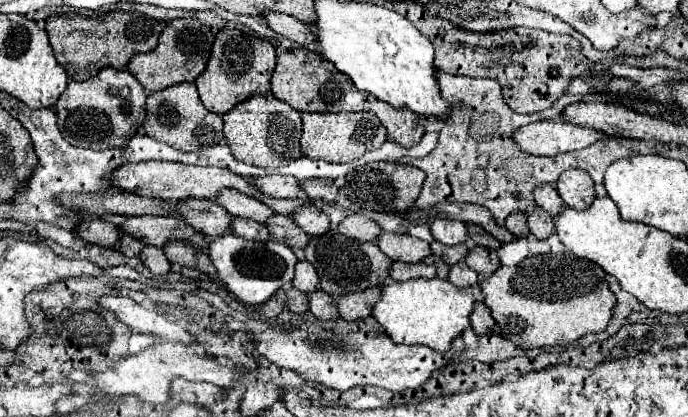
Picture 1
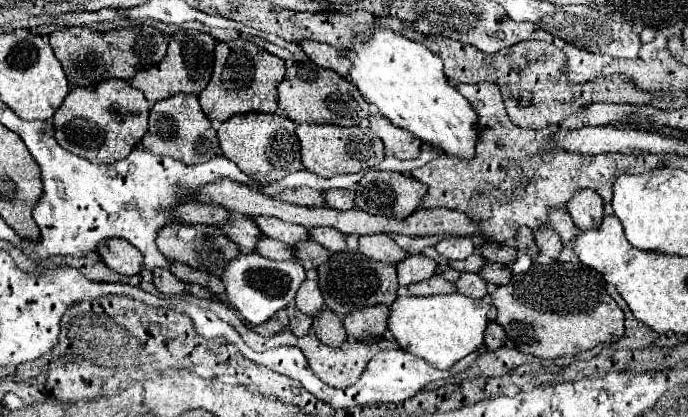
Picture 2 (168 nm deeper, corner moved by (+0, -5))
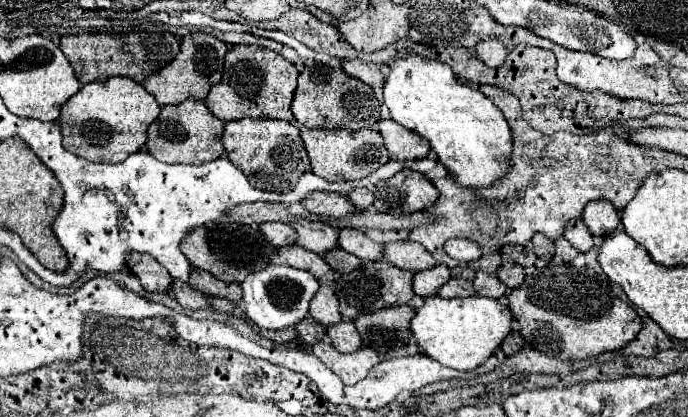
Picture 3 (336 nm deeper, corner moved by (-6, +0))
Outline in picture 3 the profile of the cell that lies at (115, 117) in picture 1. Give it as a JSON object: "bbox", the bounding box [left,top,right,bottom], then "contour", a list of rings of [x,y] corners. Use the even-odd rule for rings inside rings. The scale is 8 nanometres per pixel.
{"bbox":[59,77,159,163],"contour":[[[111,77],[107,81],[89,83],[61,109],[59,125],[63,147],[87,161],[121,163],[131,153],[141,151],[147,141],[147,127],[157,119],[159,111],[155,97],[129,77]]]}

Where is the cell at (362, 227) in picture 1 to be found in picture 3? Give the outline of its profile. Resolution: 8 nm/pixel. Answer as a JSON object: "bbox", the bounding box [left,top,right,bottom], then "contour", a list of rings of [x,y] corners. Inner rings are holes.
{"bbox":[385,241,437,273],"contour":[[[413,241],[387,243],[385,245],[385,261],[391,261],[397,267],[413,271],[413,273],[425,271],[425,269],[437,265],[435,257],[425,247],[421,247],[419,243],[413,243]]]}

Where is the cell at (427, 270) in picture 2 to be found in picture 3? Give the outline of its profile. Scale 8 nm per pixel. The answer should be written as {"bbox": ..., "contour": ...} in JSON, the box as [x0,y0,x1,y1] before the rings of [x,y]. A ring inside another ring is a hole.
{"bbox":[413,265,451,297],"contour":[[[437,265],[433,269],[415,273],[415,277],[413,277],[413,291],[417,295],[421,295],[421,297],[437,295],[439,287],[443,287],[449,279],[451,279],[451,271],[447,269],[447,265]]]}

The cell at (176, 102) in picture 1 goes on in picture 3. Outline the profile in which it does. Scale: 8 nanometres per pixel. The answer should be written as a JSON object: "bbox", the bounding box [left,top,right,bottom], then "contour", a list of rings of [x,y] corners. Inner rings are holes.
{"bbox":[147,99,225,165],"contour":[[[187,99],[179,105],[165,105],[159,117],[147,129],[147,149],[149,153],[163,163],[183,163],[183,165],[201,165],[213,159],[219,159],[225,149],[221,143],[223,121],[217,119],[205,103],[197,99]]]}

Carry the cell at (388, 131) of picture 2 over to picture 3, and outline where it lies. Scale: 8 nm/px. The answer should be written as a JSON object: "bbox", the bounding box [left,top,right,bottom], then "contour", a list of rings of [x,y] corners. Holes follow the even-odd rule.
{"bbox":[379,121,429,161],"contour":[[[381,121],[379,133],[385,139],[385,147],[391,155],[391,159],[407,161],[407,159],[425,159],[429,153],[429,143],[421,139],[415,131],[409,131],[401,127],[395,121]]]}

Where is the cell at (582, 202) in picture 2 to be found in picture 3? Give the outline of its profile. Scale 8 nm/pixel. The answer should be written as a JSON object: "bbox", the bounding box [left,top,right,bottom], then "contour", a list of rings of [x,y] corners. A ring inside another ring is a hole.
{"bbox":[583,201,619,237],"contour":[[[593,201],[583,211],[583,223],[595,237],[605,237],[619,227],[619,215],[609,201]]]}

